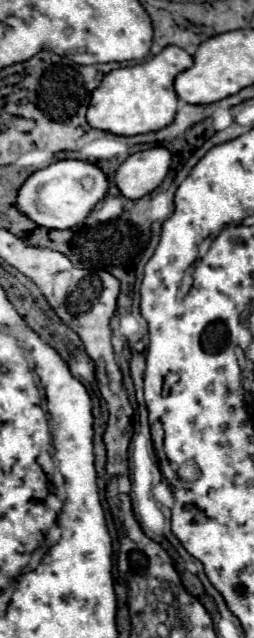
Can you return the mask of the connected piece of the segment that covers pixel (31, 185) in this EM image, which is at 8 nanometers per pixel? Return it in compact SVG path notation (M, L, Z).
M58 160L48 168L34 172L18 194L18 208L36 224L66 230L76 224L82 224L92 208L108 194L108 178L106 174L90 162L82 160Z

